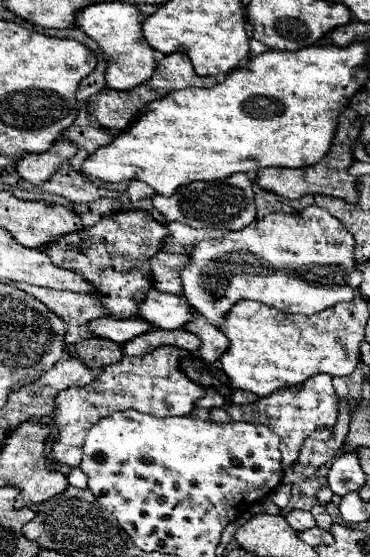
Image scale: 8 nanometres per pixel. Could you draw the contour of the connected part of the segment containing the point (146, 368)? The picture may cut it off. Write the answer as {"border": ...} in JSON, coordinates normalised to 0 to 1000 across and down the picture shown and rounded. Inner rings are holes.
{"border":[[[435,621],[414,632],[381,639],[381,643],[332,643],[316,654],[300,654],[273,664],[262,682],[246,689],[246,697],[181,697],[154,707],[149,715],[149,765],[154,765],[154,790],[143,794],[143,829],[170,837],[208,837],[219,829],[219,804],[235,783],[241,765],[273,750],[295,747],[316,736],[376,736],[386,743],[408,747],[500,747],[522,736],[522,722],[554,707],[554,697],[511,682],[489,668],[489,643],[505,643],[511,632],[495,625],[468,621]],[[268,689],[278,700],[268,700]]]}

